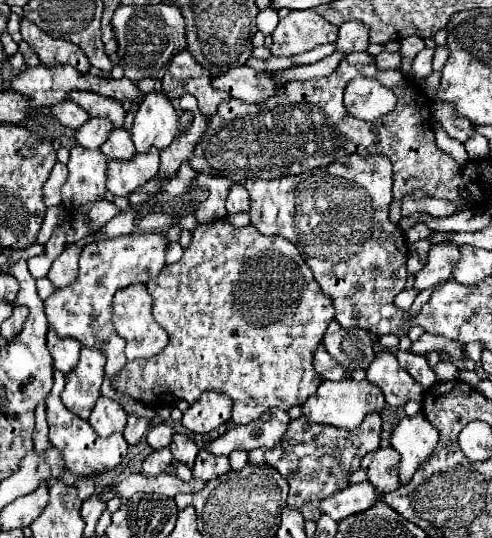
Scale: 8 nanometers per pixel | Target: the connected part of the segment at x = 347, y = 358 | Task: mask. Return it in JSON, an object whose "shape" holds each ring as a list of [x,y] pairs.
{"shape":[[[336,319],[330,321],[324,339],[322,339],[326,351],[348,371],[354,369],[368,369],[374,361],[374,341],[370,337],[370,331],[350,327],[344,329]]]}

